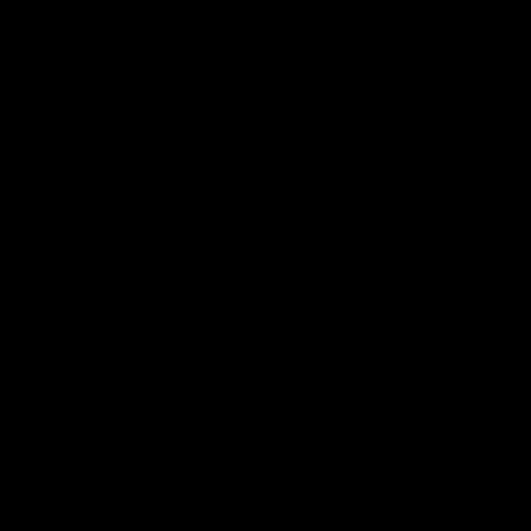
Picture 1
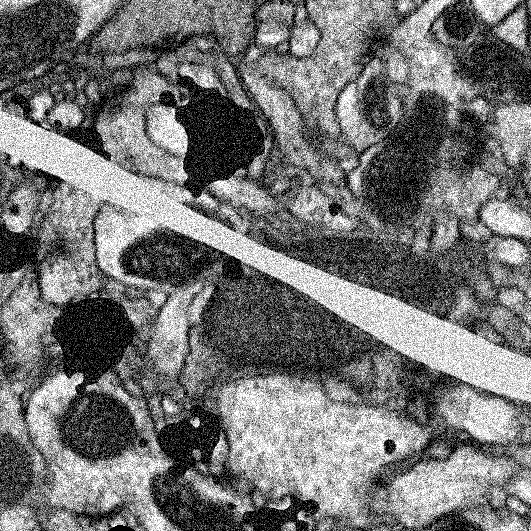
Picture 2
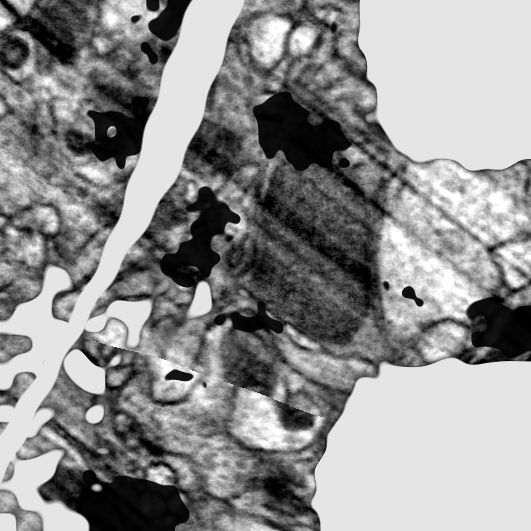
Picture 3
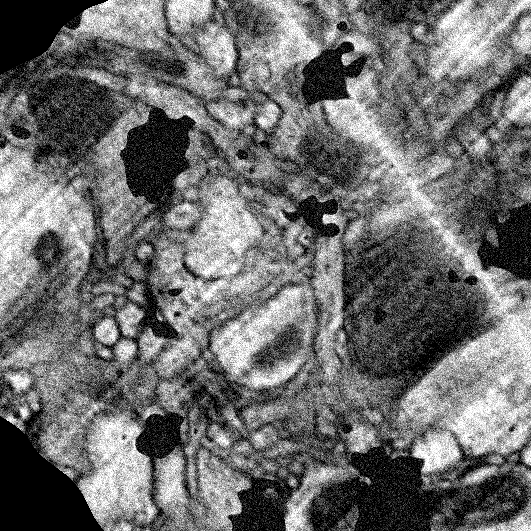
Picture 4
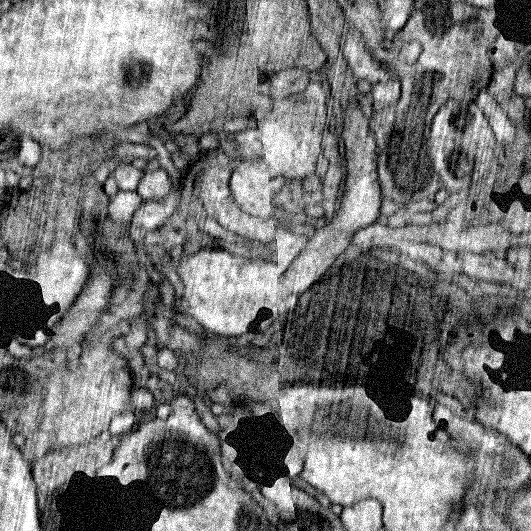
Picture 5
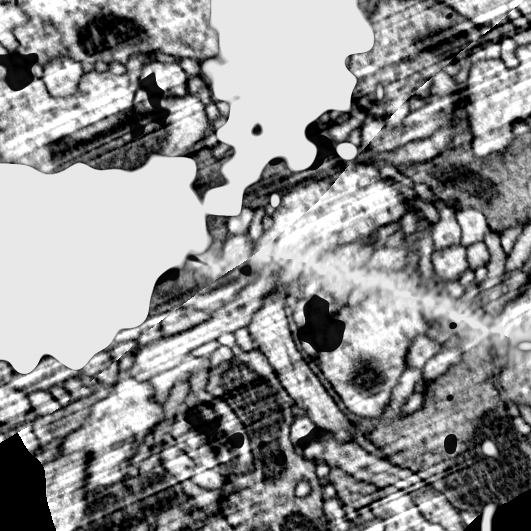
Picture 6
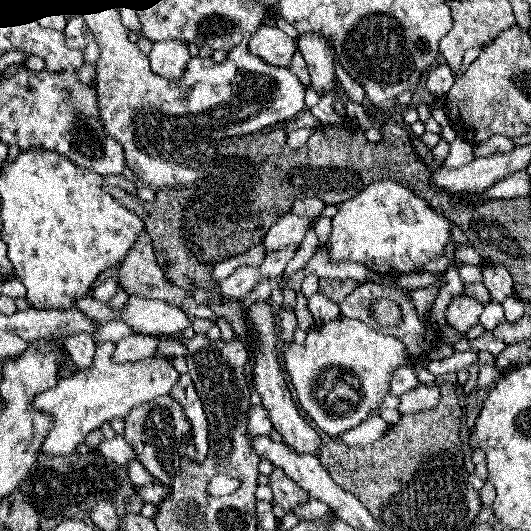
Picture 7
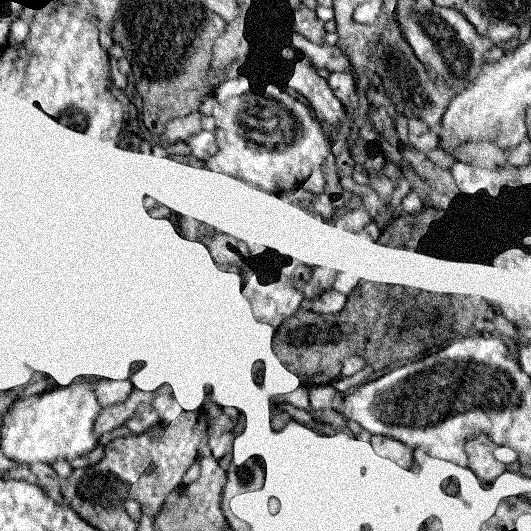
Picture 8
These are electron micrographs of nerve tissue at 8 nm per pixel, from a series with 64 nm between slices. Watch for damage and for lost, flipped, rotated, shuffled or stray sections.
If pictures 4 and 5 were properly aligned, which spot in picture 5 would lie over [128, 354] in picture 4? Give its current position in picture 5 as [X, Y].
[127, 208]

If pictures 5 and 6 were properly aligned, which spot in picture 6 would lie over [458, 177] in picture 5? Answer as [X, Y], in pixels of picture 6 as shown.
[199, 402]

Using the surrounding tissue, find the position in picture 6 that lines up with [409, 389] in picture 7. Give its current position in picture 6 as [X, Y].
[438, 354]

